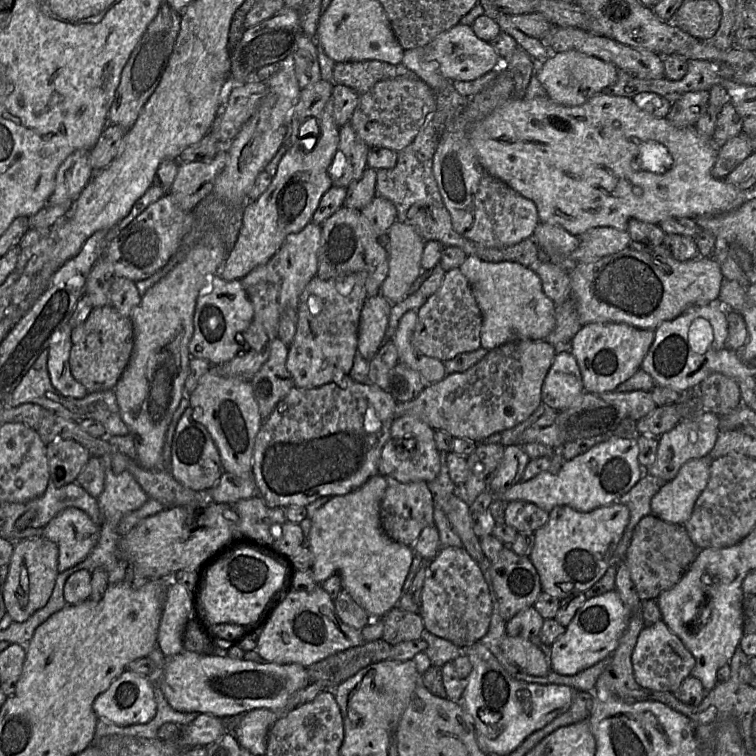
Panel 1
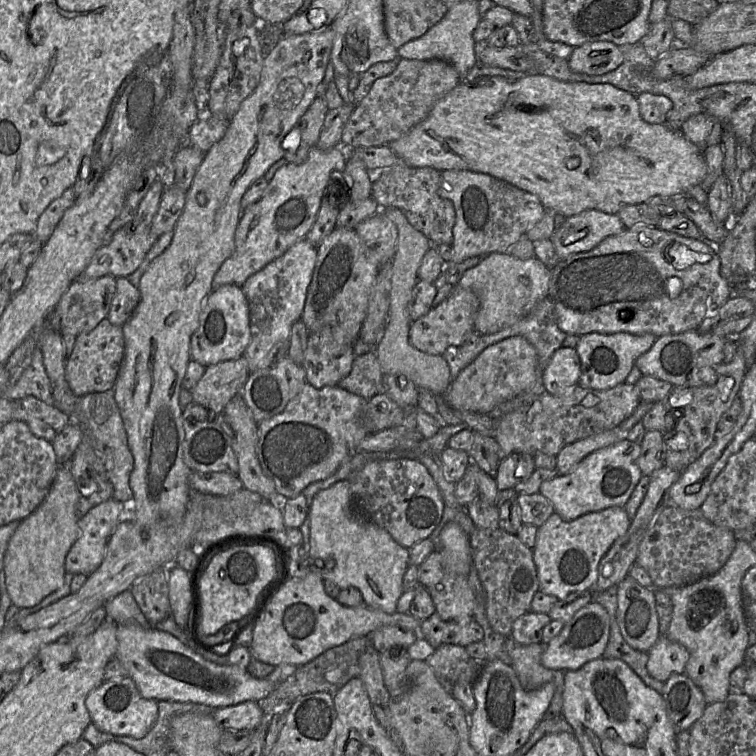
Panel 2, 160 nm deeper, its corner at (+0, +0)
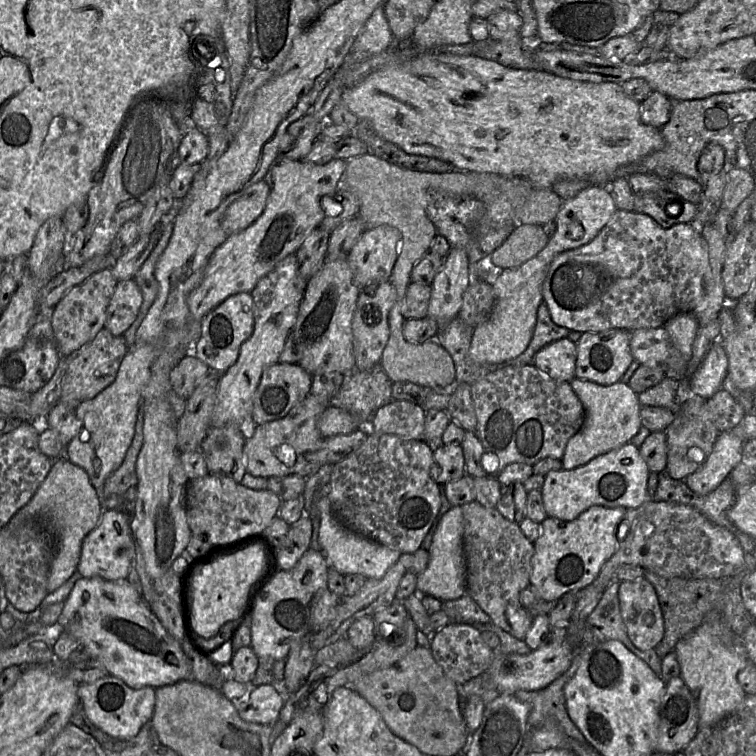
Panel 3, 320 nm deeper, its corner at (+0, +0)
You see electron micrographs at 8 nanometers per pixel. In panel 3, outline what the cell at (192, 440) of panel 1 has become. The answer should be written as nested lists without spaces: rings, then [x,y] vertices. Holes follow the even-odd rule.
[[[235,424],[210,427],[199,449],[209,473],[228,477],[240,483],[247,472],[245,442],[245,438]]]

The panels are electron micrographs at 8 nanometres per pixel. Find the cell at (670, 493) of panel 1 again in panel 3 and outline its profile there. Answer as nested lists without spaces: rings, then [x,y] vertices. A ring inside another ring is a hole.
[[[732,430],[720,432],[707,460],[683,481],[697,495],[714,491],[741,460],[743,440]]]

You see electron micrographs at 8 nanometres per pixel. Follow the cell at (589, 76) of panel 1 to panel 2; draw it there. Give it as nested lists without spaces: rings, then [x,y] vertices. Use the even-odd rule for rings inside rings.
[[[607,41],[591,42],[574,47],[567,61],[569,68],[575,73],[603,75],[622,64],[624,50]]]

